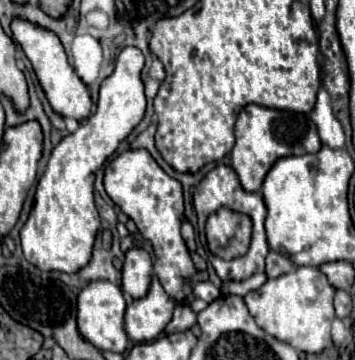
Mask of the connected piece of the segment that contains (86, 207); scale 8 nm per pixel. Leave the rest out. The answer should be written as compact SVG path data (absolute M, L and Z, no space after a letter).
M125 47L115 63L115 71L101 83L95 113L79 125L75 133L63 137L51 151L45 175L39 179L35 203L21 229L21 247L29 263L43 271L75 273L89 263L93 241L99 229L99 215L93 199L95 171L107 161L119 143L139 125L145 113L145 93L141 83L143 53Z

